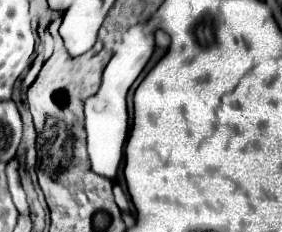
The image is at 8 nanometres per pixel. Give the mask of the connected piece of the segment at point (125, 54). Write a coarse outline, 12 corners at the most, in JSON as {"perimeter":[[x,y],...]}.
{"perimeter":[[133,26],[85,102],[93,172],[113,178],[129,132],[127,90],[155,46]]}

